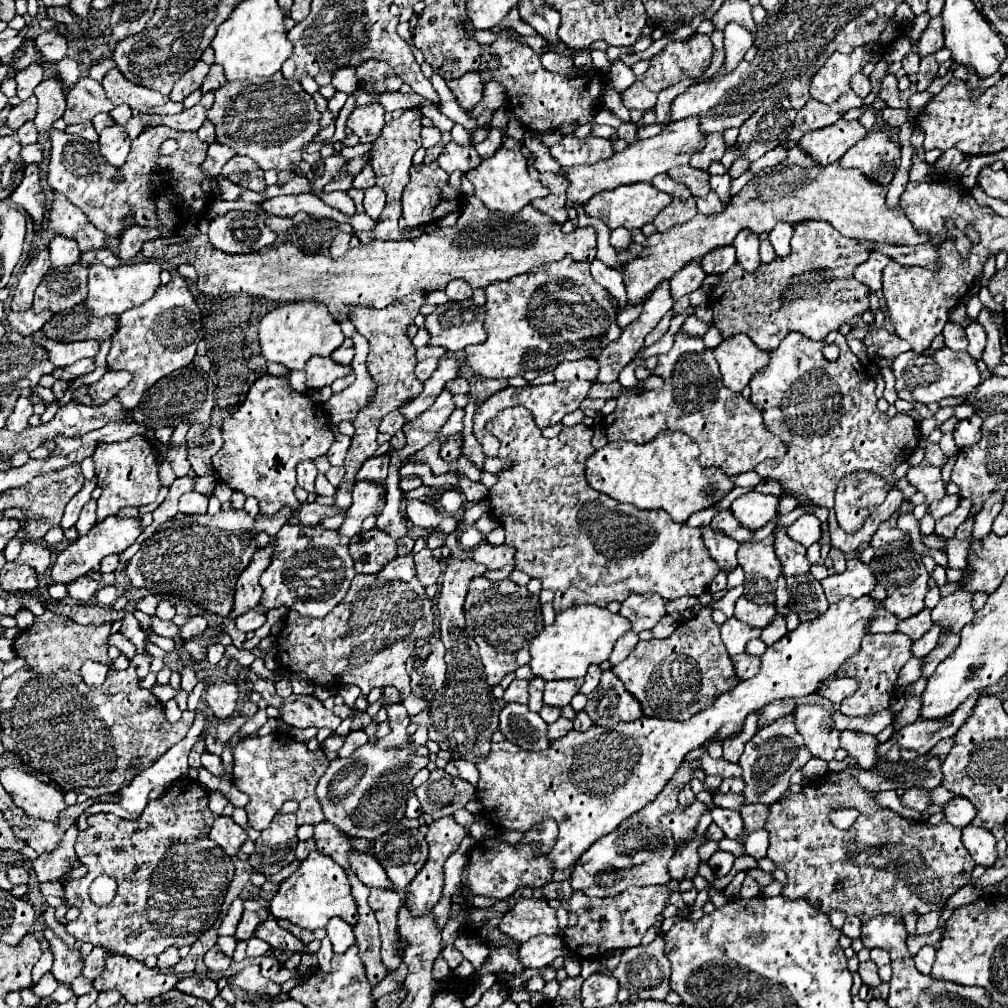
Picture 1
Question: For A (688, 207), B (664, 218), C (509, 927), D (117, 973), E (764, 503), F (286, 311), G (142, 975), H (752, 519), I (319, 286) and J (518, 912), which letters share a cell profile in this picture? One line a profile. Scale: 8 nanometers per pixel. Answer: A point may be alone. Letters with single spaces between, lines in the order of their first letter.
A B
C J
D G
E H
F
I

